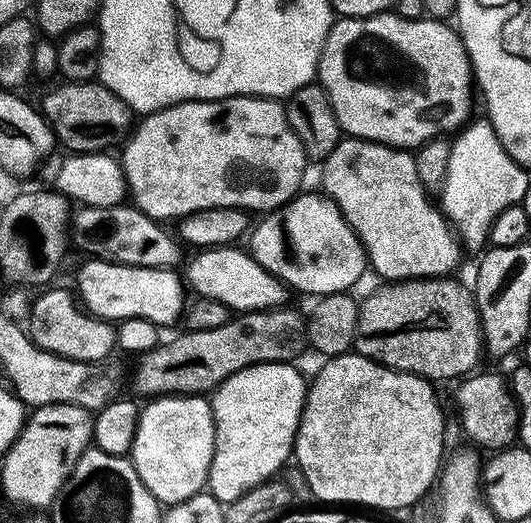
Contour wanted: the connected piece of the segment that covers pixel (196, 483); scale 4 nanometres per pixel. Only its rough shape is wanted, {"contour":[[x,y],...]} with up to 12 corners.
{"contour":[[165,396],[141,411],[132,461],[160,504],[203,493],[214,407]]}

